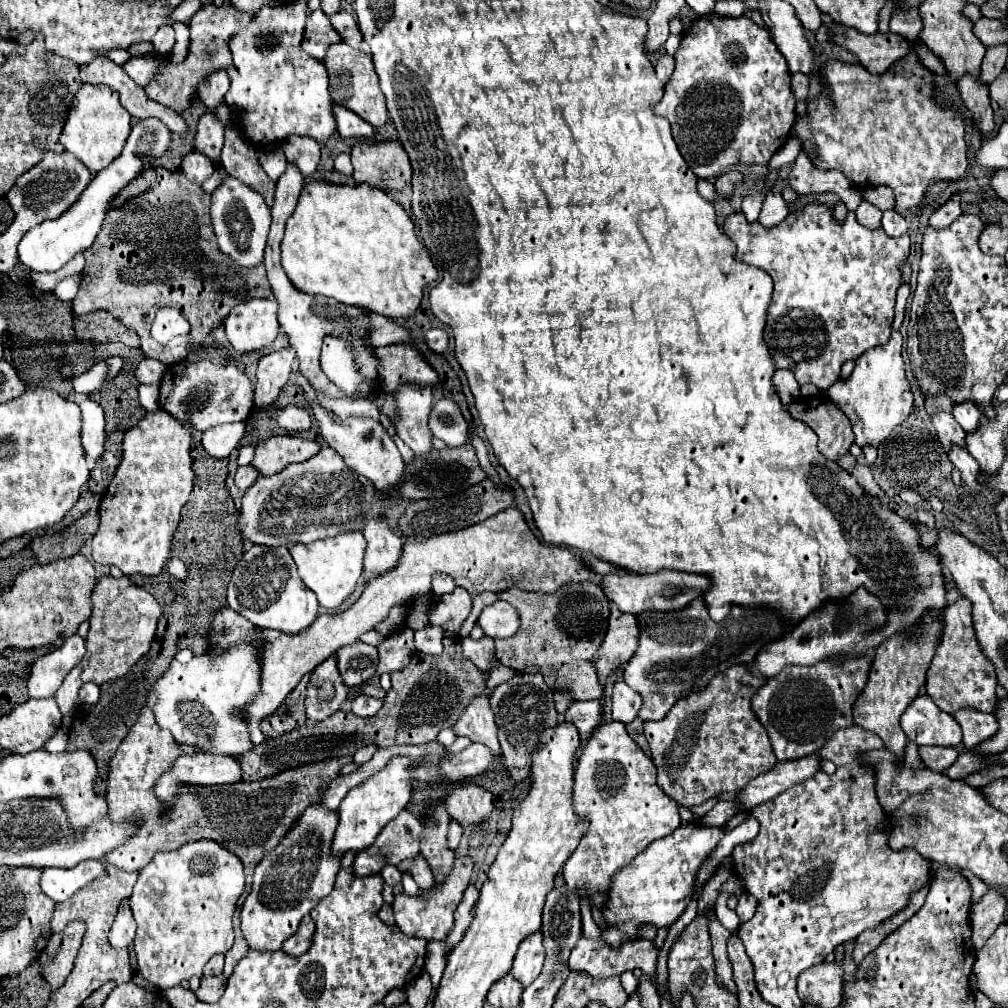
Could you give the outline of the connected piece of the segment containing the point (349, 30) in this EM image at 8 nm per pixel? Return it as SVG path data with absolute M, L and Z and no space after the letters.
M340 11L340 13L332 15L330 21L332 21L334 29L342 35L344 43L348 43L350 47L360 47L360 43L362 43L362 33L360 33L358 23L356 23L356 19L354 19L352 13Z

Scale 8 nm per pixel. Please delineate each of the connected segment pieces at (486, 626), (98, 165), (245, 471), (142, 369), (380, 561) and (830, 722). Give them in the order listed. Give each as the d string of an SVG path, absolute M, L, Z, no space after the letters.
M496 601L488 607L478 617L478 623L484 631L484 635L492 639L508 639L518 631L518 611L506 603L506 601Z
M84 85L72 101L68 121L60 135L60 143L66 151L76 155L92 173L98 173L110 165L122 153L130 135L130 113L122 107L118 93L106 85Z
M246 465L246 467L238 467L234 481L236 481L236 485L238 485L242 491L246 491L246 489L254 483L254 479L256 479L258 475L260 475L260 473L258 473L258 469L254 469L254 465Z
M146 357L136 368L136 379L142 385L160 385L164 373L168 371L166 365L162 365L162 361L158 359Z
M384 515L370 519L364 529L366 537L366 555L364 555L364 581L386 573L398 563L402 551L402 537L396 535Z
M872 657L826 659L812 667L786 665L778 675L768 677L754 695L752 709L768 731L778 761L792 761L818 753L834 735L832 731L852 725L852 705L868 681Z

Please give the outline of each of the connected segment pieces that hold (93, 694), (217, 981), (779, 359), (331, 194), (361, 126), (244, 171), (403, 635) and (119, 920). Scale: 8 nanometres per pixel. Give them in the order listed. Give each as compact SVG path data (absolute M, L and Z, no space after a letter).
M84 683L80 689L80 701L86 705L94 705L100 697L100 687L96 683Z
M218 975L218 977L202 977L200 989L198 989L198 999L204 1003L214 1003L222 997L226 987L226 977Z
M810 203L806 205L802 211L794 211L790 213L780 225L776 227L762 227L760 223L748 223L744 213L734 213L726 219L724 223L724 233L736 243L738 251L736 251L736 257L740 261L746 261L748 265L754 265L754 267L760 267L764 269L772 279L774 279L774 295L772 295L772 303L770 303L770 309L768 309L768 323L776 323L780 319L784 319L784 327L766 327L764 329L764 341L768 343L768 349L770 349L770 355L776 363L778 369L790 369L794 375L796 375L796 381L798 383L814 383L818 389L828 389L834 381L838 381L840 377L840 367L844 361L848 359L856 359L858 355L862 355L866 349L872 349L872 347L882 347L888 343L890 339L890 333L892 333L892 321L894 321L894 299L896 299L896 289L900 285L900 273L902 273L902 261L908 259L910 255L910 237L908 235L902 235L898 239L892 239L884 233L884 229L870 229L870 227L864 227L858 223L856 215L850 211L850 215L846 217L844 225L836 223L832 219L832 211L828 207L824 207L822 203Z
M330 181L306 183L302 187L298 207L286 223L280 249L282 267L300 291L326 295L340 303L358 305L392 319L412 317L420 305L424 285L438 277L428 251L414 233L414 223L408 213L392 199L390 193L374 189L374 185L342 185Z
M334 105L332 113L336 119L336 129L342 137L346 137L346 139L372 139L376 135L376 129L368 121L360 119L352 111L346 111L346 107Z
M234 125L226 127L224 139L226 141L222 147L220 167L228 175L236 177L244 185L248 185L250 189L260 193L264 197L266 205L270 207L272 199L274 199L274 181L260 169L256 149L250 145L248 139L242 137L242 133Z
M404 627L396 635L390 635L380 647L380 665L378 665L378 675L382 673L392 673L402 667L406 667L412 659L412 653L416 653L414 647L414 637L412 629Z
M122 901L120 909L118 909L118 915L114 919L114 925L108 933L108 939L118 949L120 947L130 947L132 941L134 941L134 933L136 933L136 921L132 917L128 901Z

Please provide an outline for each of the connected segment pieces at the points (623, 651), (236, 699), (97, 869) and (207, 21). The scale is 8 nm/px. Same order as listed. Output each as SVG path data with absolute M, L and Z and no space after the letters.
M614 603L610 605L608 633L600 651L596 653L596 671L600 683L618 665L626 665L638 647L638 619L632 613L622 613Z
M256 627L250 639L236 641L222 653L198 655L186 665L174 659L166 673L152 685L146 705L152 707L156 723L168 729L176 743L190 745L198 749L198 753L232 757L240 757L254 747L246 721L246 705L260 693L260 635L262 629Z
M88 859L72 869L42 869L40 887L50 899L60 903L82 889L86 881L94 881L102 875L106 875L106 865L102 861Z
M212 3L204 5L190 21L192 41L190 41L190 49L188 49L186 59L178 65L160 69L156 73L156 79L146 87L146 95L150 99L166 105L166 107L172 107L178 113L190 109L190 105L194 103L194 97L196 97L198 83L204 81L212 71L226 69L230 65L232 55L230 55L230 49L228 49L228 41L234 35L234 31L238 31L242 27L244 19L248 19L248 17L240 15L230 5L222 5L222 7L216 7Z

